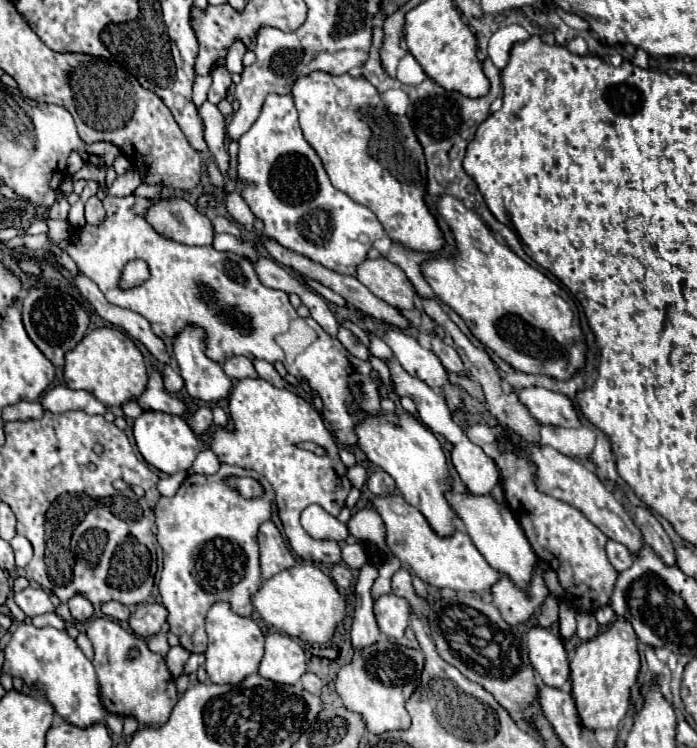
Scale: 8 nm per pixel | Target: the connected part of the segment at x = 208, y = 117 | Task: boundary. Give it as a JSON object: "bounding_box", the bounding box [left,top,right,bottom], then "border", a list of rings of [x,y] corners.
{"bounding_box":[201,102,229,172],"border":[[[203,102],[201,120],[203,120],[203,128],[205,128],[207,148],[215,156],[215,162],[217,162],[219,170],[225,172],[227,166],[229,166],[229,154],[227,154],[227,148],[225,148],[225,138],[227,138],[225,116],[219,112],[219,108],[215,104]]]}

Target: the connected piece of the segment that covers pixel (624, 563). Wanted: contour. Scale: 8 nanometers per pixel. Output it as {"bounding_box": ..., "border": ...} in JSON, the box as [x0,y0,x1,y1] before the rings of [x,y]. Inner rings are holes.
{"bounding_box":[607,540,631,572],"border":[[[607,540],[607,556],[617,572],[623,572],[631,566],[631,554],[627,552],[627,548],[623,548],[623,544],[615,540]]]}

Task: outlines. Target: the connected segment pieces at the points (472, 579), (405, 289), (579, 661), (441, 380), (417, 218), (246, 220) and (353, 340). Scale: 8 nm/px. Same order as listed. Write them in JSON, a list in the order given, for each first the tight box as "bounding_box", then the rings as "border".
[{"bounding_box":[373,494,499,596],"border":[[[401,494],[389,496],[375,496],[373,500],[375,510],[381,514],[385,528],[387,528],[387,546],[391,552],[407,564],[417,578],[423,582],[437,586],[437,588],[451,588],[461,592],[475,592],[479,596],[491,596],[491,586],[499,580],[499,572],[491,568],[485,558],[475,550],[471,538],[455,530],[451,536],[439,536],[425,520],[425,516],[409,506]]]},{"bounding_box":[357,258,417,310],"border":[[[387,258],[365,260],[363,264],[359,264],[357,280],[371,294],[399,310],[415,308],[417,292],[411,280],[407,280],[407,274],[399,266],[391,264]]]},{"bounding_box":[569,618,639,730],"border":[[[617,618],[607,626],[603,634],[593,640],[581,642],[569,662],[571,668],[571,696],[575,700],[581,726],[595,730],[617,730],[619,722],[625,718],[629,710],[631,686],[637,680],[639,672],[639,652],[637,652],[637,636],[631,624],[623,618]]]},{"bounding_box":[383,330,449,388],"border":[[[387,330],[383,340],[393,350],[393,356],[399,364],[415,378],[423,380],[431,388],[445,388],[449,384],[447,370],[441,360],[427,348],[421,348],[417,338],[403,330]]]},{"bounding_box":[291,72,445,252],"border":[[[311,72],[295,80],[291,94],[295,98],[303,136],[319,152],[319,158],[327,170],[331,184],[337,190],[345,192],[357,204],[367,206],[377,216],[385,234],[391,240],[399,240],[399,244],[407,244],[407,248],[415,248],[415,252],[439,252],[445,246],[445,238],[441,228],[437,226],[435,216],[429,212],[425,204],[427,162],[425,162],[423,146],[419,144],[411,128],[411,118],[395,116],[395,114],[391,118],[391,114],[387,112],[381,100],[379,90],[369,80],[363,80],[363,76],[353,78],[351,74],[333,76],[327,72]]]},{"bounding_box":[225,192,257,234],"border":[[[239,192],[229,194],[229,196],[225,198],[225,206],[227,206],[229,214],[231,214],[239,224],[243,224],[249,232],[257,234],[257,232],[253,230],[253,220],[255,220],[255,216],[253,216],[253,212],[249,210],[249,206],[243,202],[243,198],[239,196]]]},{"bounding_box":[337,328,367,360],"border":[[[341,328],[339,330],[339,334],[337,334],[337,340],[353,354],[353,356],[357,356],[357,358],[361,358],[361,360],[367,360],[367,348],[357,340],[357,336],[353,336],[349,330],[345,330],[345,328]]]}]

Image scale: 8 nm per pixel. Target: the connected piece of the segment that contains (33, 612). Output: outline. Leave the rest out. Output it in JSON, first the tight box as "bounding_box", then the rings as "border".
{"bounding_box":[15,588,55,618],"border":[[[25,588],[25,590],[21,590],[19,594],[15,594],[15,602],[19,604],[19,608],[29,618],[41,616],[41,614],[47,614],[47,612],[55,610],[55,606],[49,600],[47,592],[43,592],[41,588]]]}

